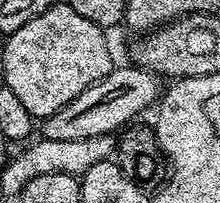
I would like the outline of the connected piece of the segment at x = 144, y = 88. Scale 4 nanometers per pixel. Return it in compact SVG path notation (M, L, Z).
M115 67L99 83L87 87L83 95L71 99L67 107L59 107L55 115L44 118L39 125L39 133L47 140L81 140L92 136L116 134L130 124L145 108L156 106L159 101L159 78L148 69Z

